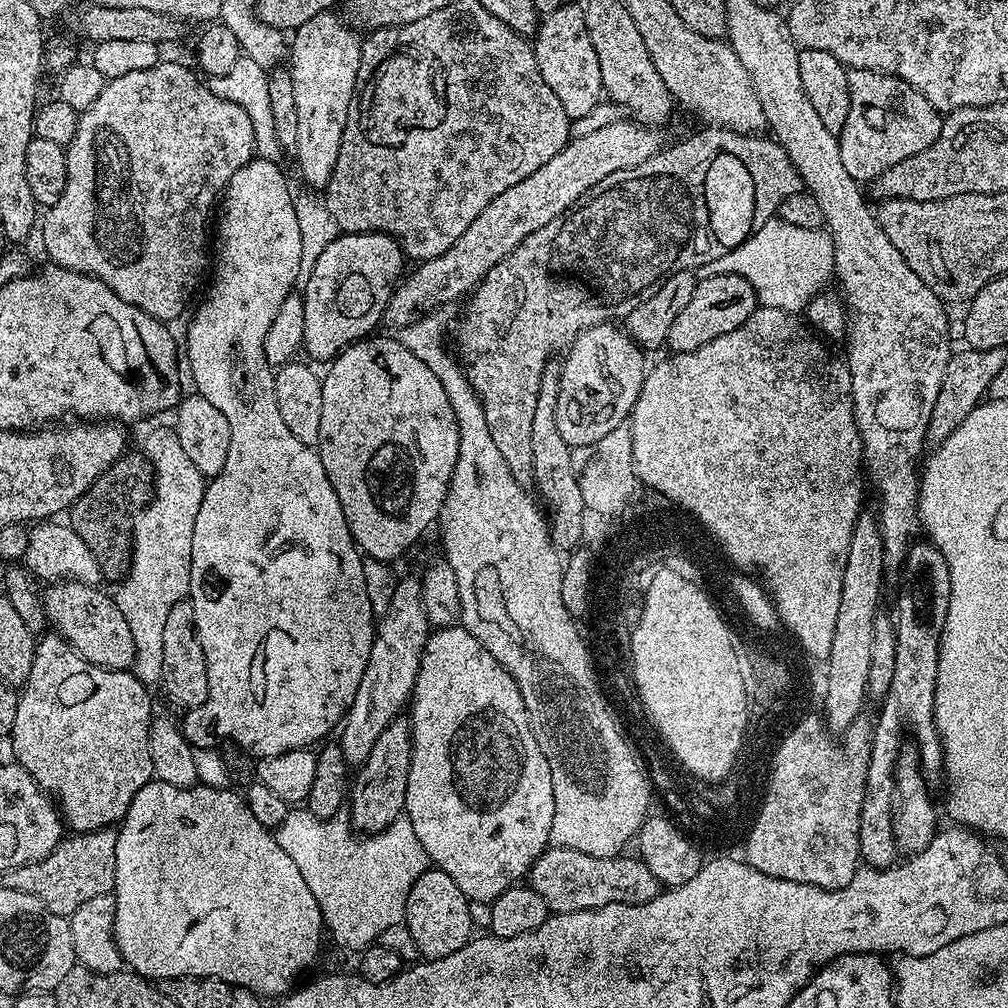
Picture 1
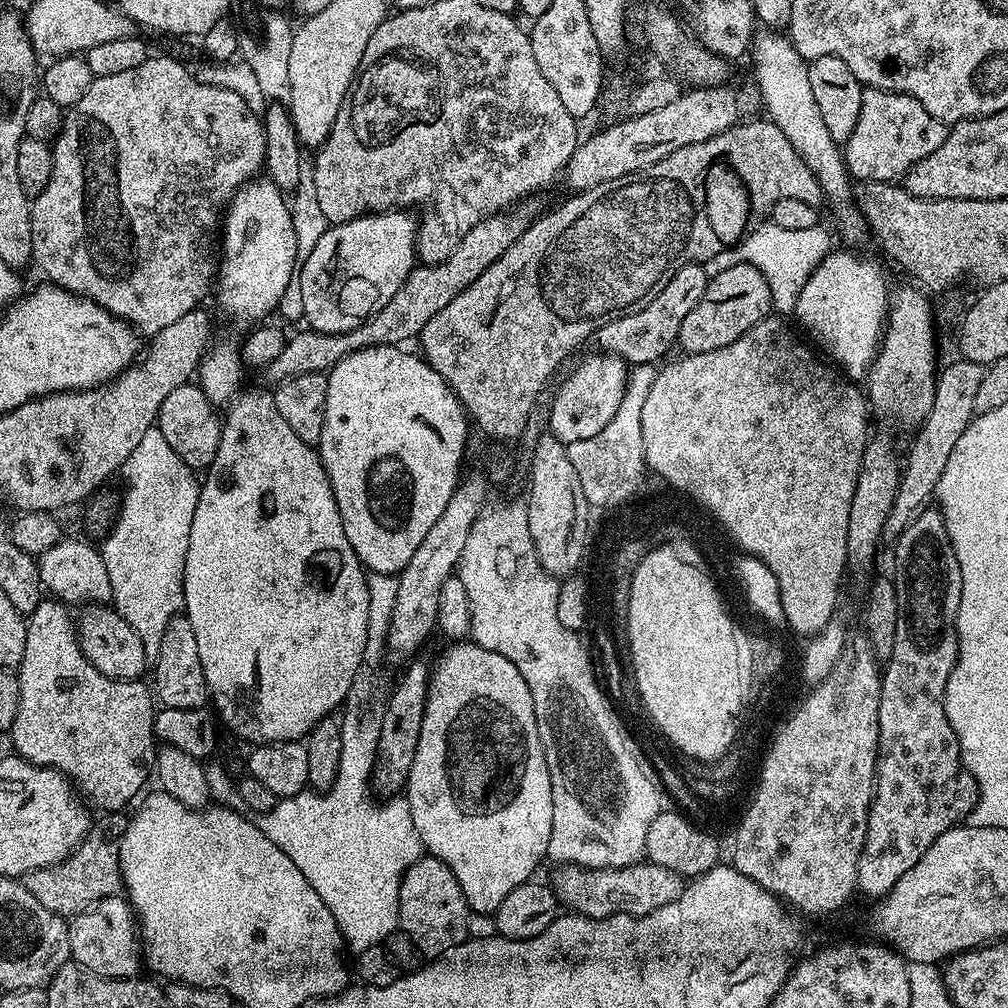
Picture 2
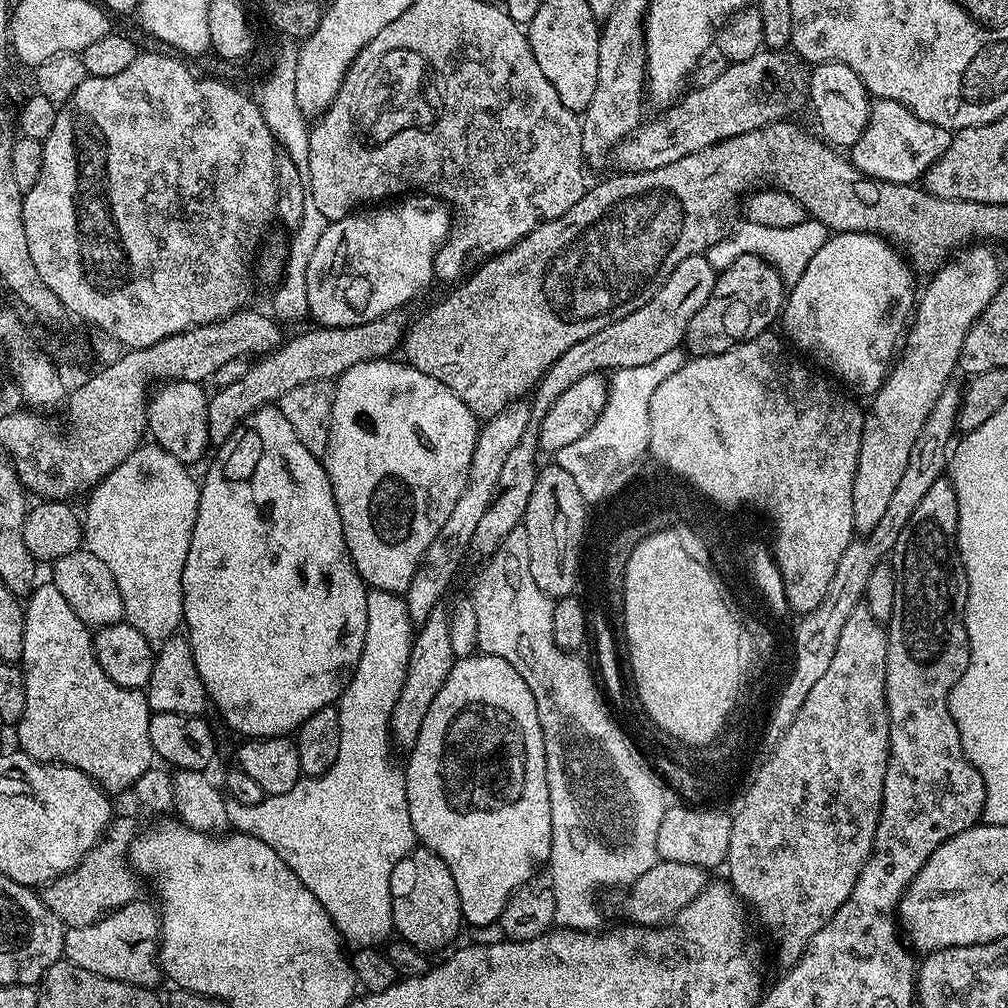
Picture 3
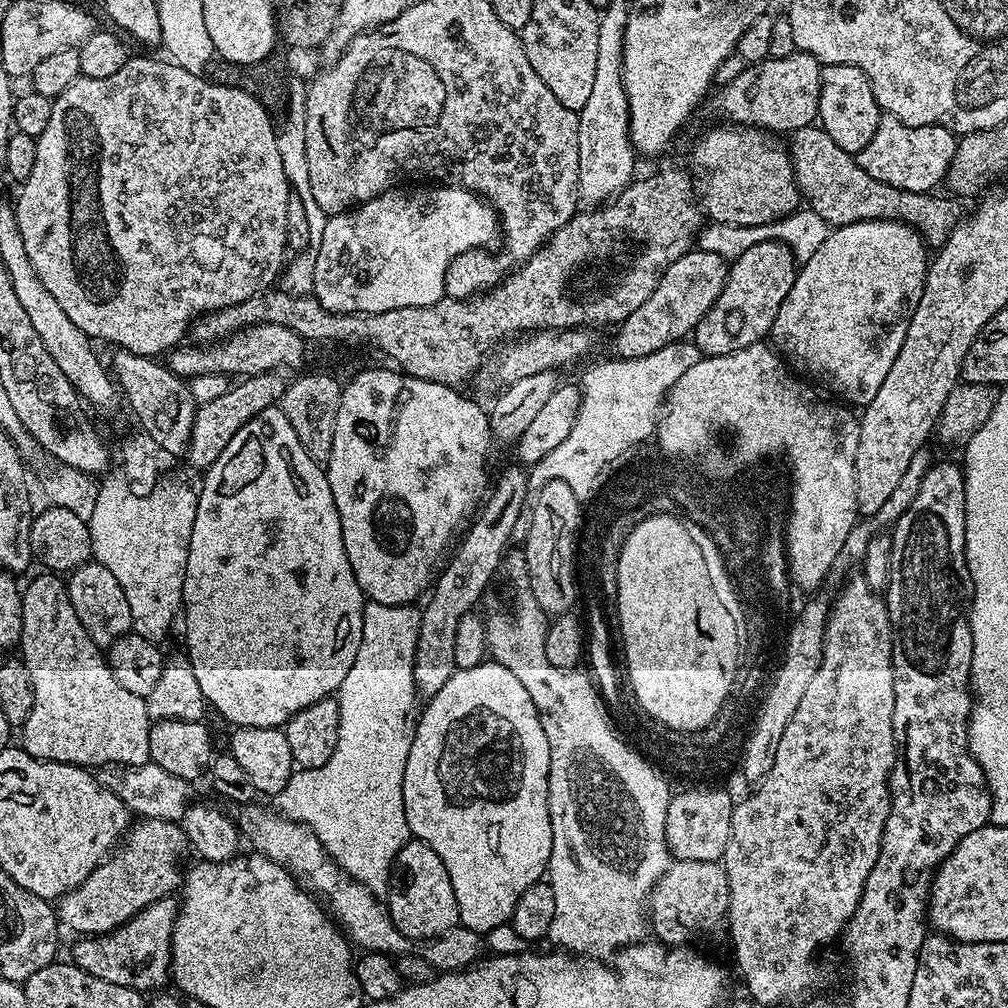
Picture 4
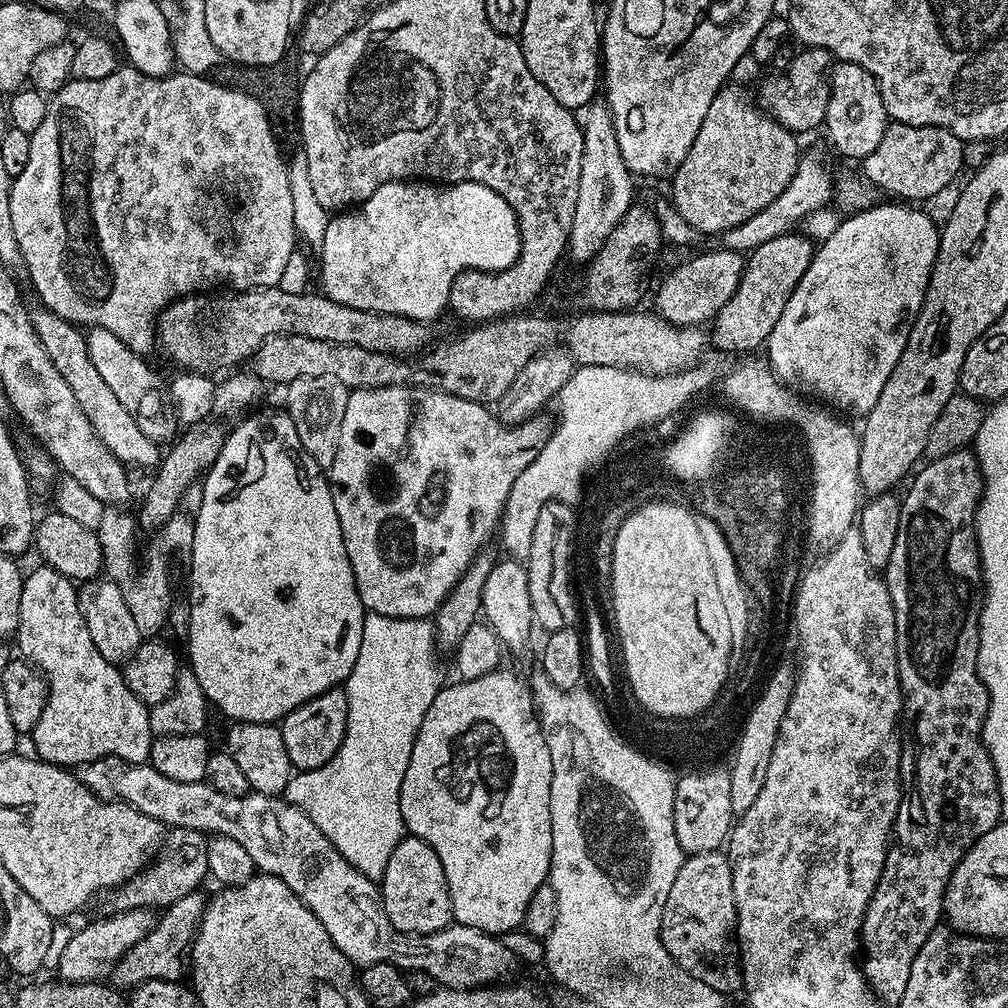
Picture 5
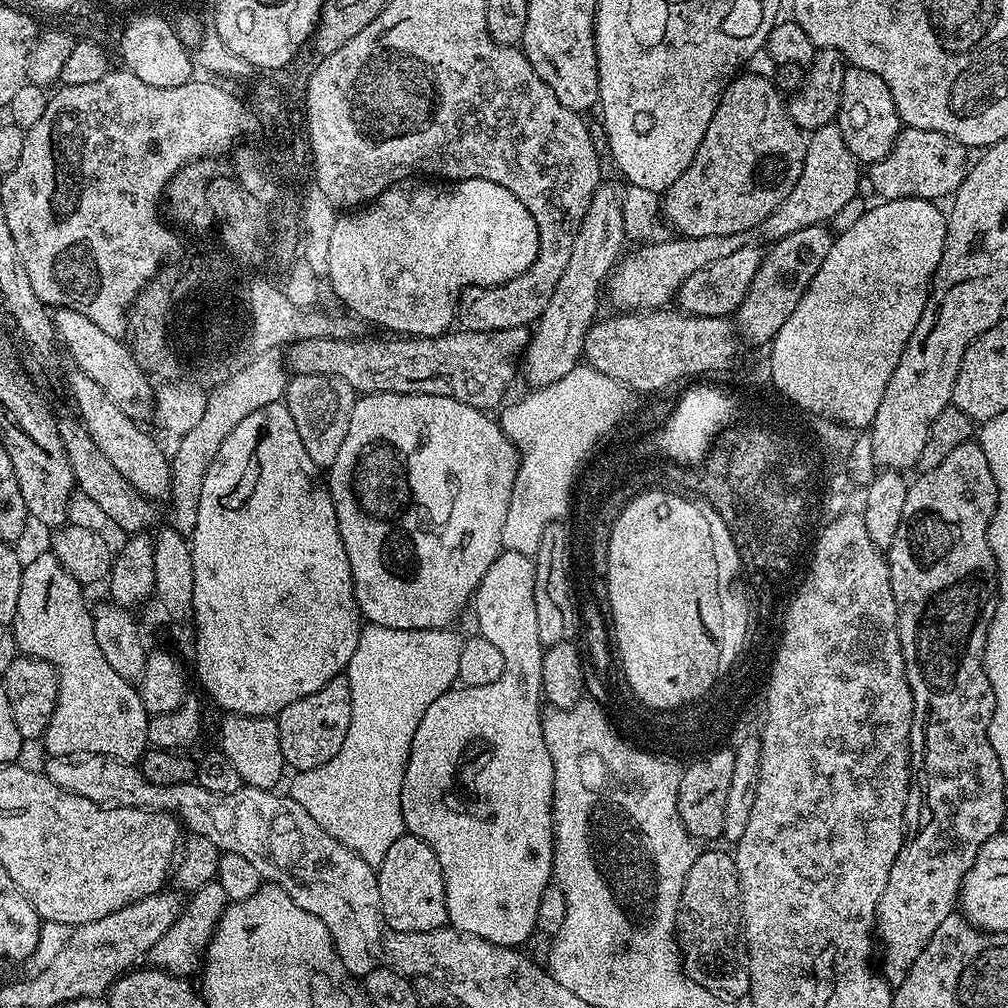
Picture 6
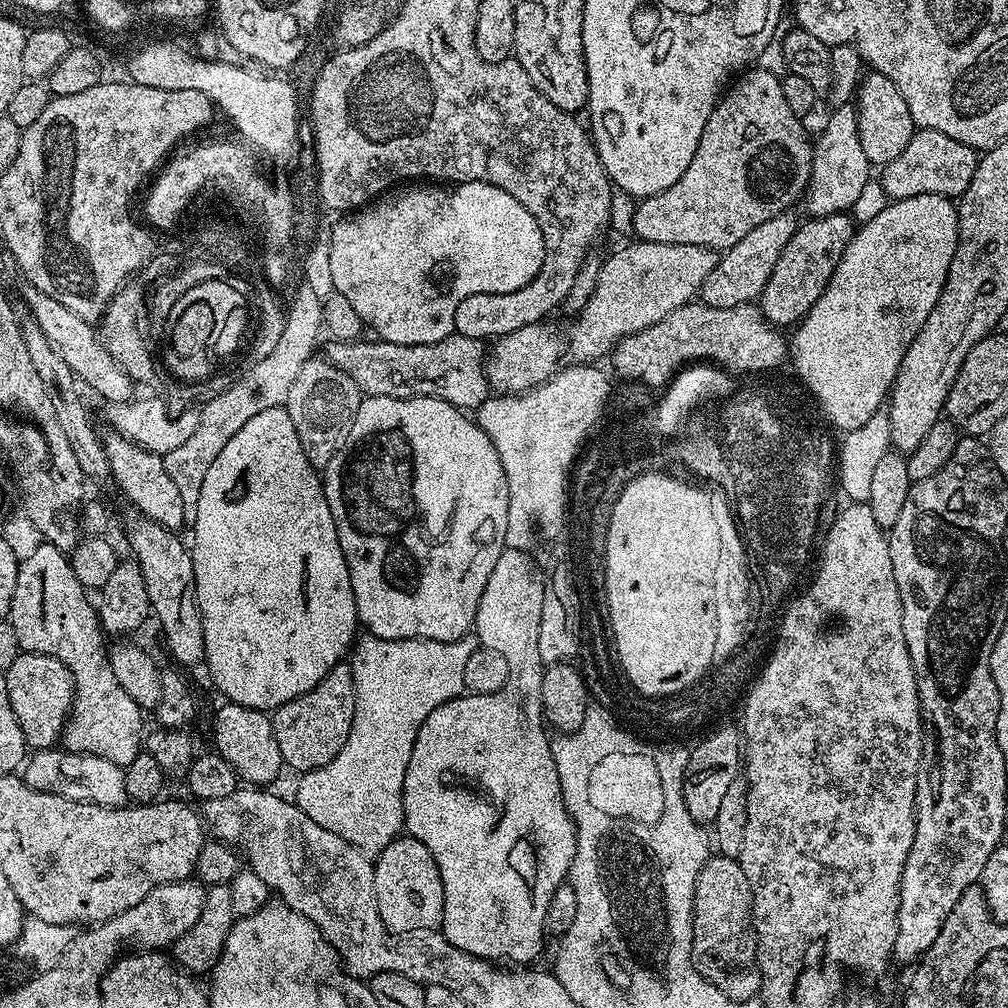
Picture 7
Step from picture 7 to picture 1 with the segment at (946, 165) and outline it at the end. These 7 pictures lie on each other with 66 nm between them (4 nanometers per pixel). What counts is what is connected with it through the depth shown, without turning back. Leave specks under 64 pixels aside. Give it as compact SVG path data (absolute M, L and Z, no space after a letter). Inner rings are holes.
M848 68L848 85L876 86L876 90L872 92L872 94L876 94L876 100L872 100L872 102L876 102L876 106L872 106L872 108L876 108L876 112L872 112L872 116L876 116L874 118L876 122L872 124L872 128L870 128L868 118L860 118L858 114L846 114L846 126L842 126L838 137L842 150L842 163L845 164L850 178L854 178L857 182L871 182L876 179L878 174L890 170L890 166L898 166L898 162L903 162L905 158L914 158L914 154L922 154L922 150L926 150L926 146L930 146L938 138L938 134L942 130L942 113L916 88L908 90L910 86L906 86L906 81L902 78L865 68ZM894 86L906 86L906 116L904 116L904 106L902 106L902 110L896 110L896 106L894 106L894 98L896 98Z

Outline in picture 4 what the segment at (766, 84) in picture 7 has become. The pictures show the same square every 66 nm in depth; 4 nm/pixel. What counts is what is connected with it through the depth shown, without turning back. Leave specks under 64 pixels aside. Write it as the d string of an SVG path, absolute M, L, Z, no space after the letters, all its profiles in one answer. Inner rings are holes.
M720 127L724 128L706 133L692 148L691 171L698 185L698 204L703 215L713 224L758 227L799 209L802 197L792 173L792 158L781 141L779 144L779 139L763 128Z

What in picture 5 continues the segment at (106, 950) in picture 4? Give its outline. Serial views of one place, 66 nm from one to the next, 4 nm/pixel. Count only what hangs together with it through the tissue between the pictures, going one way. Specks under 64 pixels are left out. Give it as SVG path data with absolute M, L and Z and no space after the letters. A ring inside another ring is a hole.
M197 890L178 898L168 908L159 913L154 927L142 942L138 942L128 953L121 958L110 973L110 980L117 989L131 990L139 984L145 984L151 980L179 981L180 976L186 972L186 957L192 947L192 940L200 929L200 919L204 917L204 905L206 896L203 891Z

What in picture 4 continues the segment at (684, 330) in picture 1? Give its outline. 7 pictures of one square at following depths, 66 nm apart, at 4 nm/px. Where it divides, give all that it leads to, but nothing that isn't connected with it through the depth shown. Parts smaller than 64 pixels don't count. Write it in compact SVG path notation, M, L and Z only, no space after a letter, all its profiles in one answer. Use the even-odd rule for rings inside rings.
M776 240L760 241L731 261L722 294L718 294L714 306L706 310L694 333L701 357L734 354L746 350L746 346L761 343L771 333L774 318L778 318L786 294L790 294L790 286L794 286L797 271L796 257Z

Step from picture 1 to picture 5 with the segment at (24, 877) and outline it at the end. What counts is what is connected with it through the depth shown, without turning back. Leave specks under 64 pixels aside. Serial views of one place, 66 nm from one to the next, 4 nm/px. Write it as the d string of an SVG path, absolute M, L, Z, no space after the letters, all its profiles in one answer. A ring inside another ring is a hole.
M174 828L165 835L164 842L160 846L159 852L156 853L154 859L149 863L147 868L143 868L138 875L127 880L126 883L115 889L116 896L115 907L120 910L134 910L135 908L150 908L153 910L163 910L168 908L174 902L178 902L178 898L182 898L186 894L197 891L201 887L203 880L209 879L208 863L206 862L206 850L208 849L209 837L205 833L198 830L190 830L189 828Z

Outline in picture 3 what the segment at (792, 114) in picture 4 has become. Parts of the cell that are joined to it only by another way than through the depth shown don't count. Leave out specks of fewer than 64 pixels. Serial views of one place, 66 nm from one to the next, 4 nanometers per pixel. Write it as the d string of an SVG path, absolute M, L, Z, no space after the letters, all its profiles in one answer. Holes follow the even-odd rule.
M761 50L742 62L729 63L727 67L709 84L693 92L685 91L675 104L659 113L657 120L645 119L635 131L628 133L614 149L616 164L620 167L617 169L630 172L658 170L658 166L670 166L670 162L706 150L711 144L721 144L738 134L765 128L767 124L785 119L792 108L791 100L798 101L802 94L802 64L791 51Z

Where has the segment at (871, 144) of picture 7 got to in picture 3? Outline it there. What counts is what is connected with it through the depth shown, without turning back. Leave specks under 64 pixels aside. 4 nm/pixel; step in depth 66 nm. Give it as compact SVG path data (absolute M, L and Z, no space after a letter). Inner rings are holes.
M838 62L817 64L806 76L806 96L812 99L812 112L816 115L819 135L837 150L851 150L866 130L870 97L862 78L850 66Z

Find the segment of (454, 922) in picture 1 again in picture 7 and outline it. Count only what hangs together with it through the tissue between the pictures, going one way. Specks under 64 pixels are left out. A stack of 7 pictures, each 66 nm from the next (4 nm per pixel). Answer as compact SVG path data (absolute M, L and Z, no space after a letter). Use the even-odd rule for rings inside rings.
M401 834L383 848L374 860L374 890L378 898L378 914L382 914L382 922L392 932L430 932L440 928L440 919L444 909L444 891L442 890L442 874L438 874L438 862L434 862L434 854L407 834Z

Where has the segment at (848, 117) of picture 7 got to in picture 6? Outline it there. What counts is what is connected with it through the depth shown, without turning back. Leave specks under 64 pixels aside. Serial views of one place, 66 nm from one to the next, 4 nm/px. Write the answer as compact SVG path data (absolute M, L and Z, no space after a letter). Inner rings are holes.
M835 122L811 129L807 141L806 162L802 162L802 174L794 190L760 223L758 235L767 242L786 238L794 230L806 230L806 226L827 225L861 191L862 165L846 146L846 138L842 138L842 130Z

